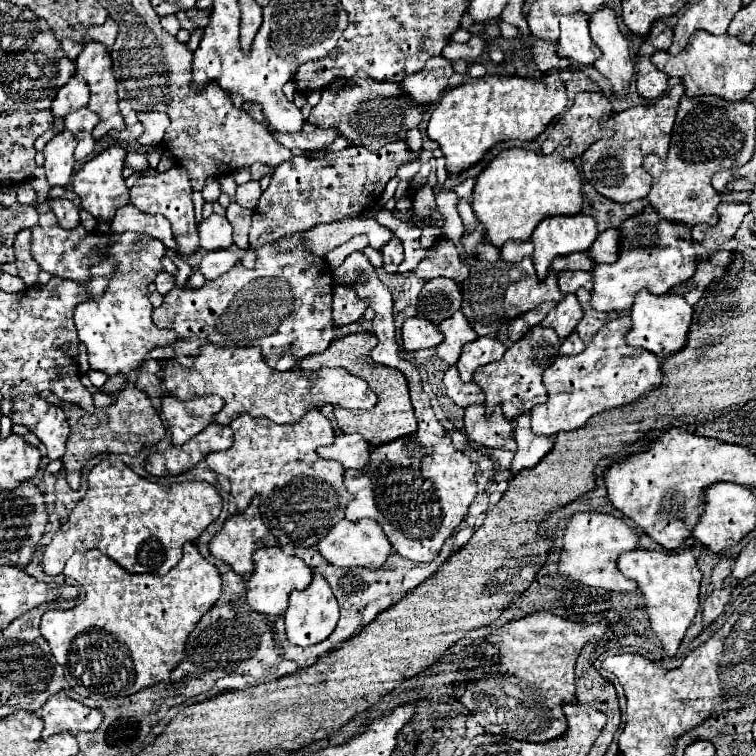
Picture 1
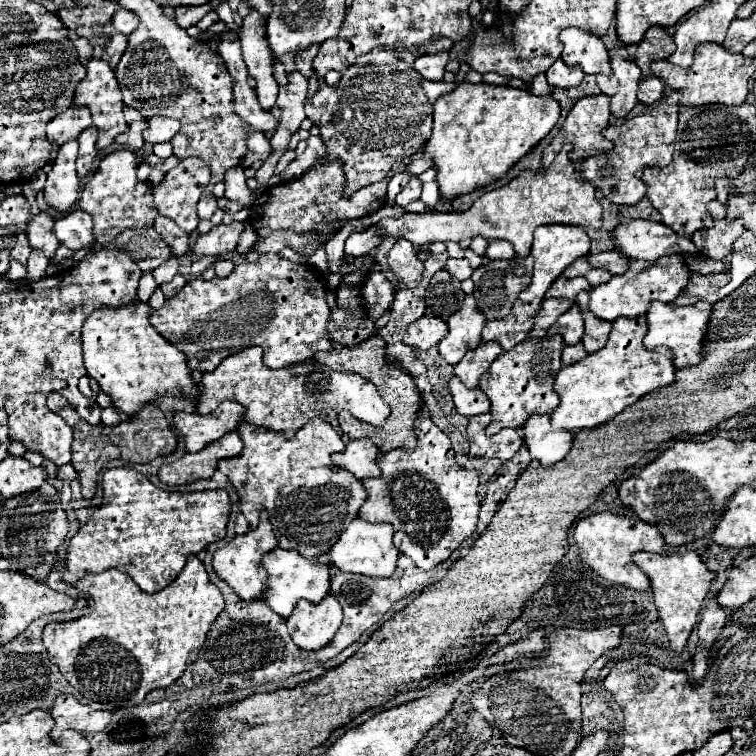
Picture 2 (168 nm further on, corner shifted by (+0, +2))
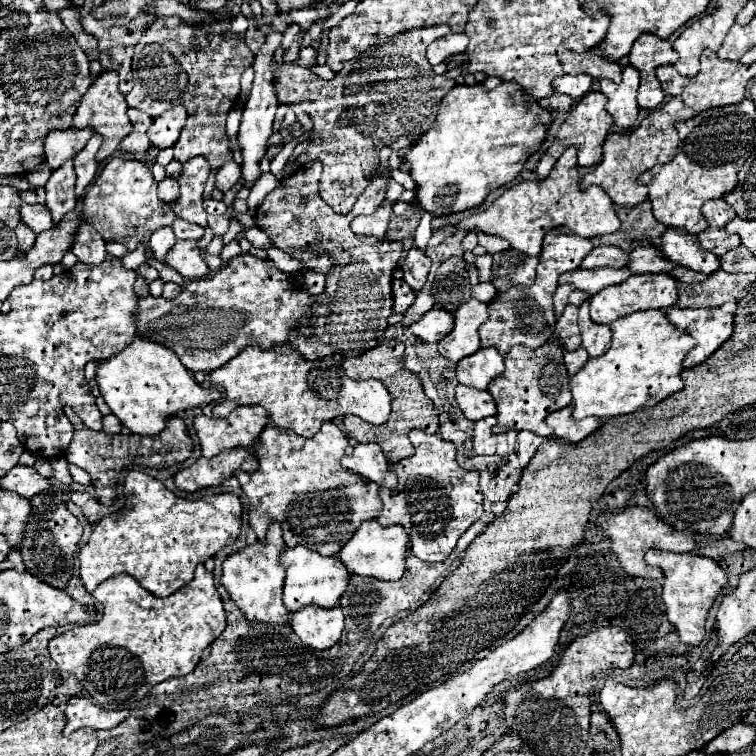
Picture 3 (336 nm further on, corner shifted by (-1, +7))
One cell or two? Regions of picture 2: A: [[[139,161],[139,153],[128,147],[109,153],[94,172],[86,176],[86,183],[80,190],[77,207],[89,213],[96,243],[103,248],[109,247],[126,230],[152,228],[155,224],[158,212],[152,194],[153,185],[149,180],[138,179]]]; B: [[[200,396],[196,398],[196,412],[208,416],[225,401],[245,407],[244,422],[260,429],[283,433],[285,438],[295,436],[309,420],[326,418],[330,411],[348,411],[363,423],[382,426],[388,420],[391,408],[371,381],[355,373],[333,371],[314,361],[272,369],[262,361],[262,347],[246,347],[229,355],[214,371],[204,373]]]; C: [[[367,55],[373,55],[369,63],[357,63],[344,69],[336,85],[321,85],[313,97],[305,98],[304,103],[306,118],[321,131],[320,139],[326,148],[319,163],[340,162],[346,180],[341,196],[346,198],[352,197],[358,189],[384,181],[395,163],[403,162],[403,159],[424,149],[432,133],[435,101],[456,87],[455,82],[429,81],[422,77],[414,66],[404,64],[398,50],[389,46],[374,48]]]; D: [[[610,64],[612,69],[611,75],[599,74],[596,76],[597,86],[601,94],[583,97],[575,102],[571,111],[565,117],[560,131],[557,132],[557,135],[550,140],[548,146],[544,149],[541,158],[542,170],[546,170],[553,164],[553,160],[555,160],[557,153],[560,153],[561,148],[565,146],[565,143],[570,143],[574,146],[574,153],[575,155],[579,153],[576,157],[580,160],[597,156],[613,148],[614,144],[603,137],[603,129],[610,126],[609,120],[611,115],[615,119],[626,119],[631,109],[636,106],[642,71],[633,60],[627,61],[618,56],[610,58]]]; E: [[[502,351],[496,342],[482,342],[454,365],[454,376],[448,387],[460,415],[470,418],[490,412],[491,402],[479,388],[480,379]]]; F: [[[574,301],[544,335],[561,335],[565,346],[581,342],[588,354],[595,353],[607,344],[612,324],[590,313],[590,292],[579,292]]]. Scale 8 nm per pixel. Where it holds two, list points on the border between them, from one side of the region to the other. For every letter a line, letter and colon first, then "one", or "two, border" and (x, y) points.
A: one
B: one
C: one
D: two, border (601, 93), (609, 100), (608, 108), (611, 114)
E: two, border (454, 376), (456, 375), (469, 388), (478, 388)
F: two, border (576, 303), (583, 322), (581, 341)

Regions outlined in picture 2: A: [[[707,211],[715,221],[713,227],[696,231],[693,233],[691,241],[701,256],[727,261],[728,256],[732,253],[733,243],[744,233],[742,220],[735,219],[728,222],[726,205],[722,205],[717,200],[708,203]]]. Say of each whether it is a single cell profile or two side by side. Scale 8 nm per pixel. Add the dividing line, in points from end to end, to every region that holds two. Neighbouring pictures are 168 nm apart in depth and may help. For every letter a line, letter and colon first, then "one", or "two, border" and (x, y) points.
A: one

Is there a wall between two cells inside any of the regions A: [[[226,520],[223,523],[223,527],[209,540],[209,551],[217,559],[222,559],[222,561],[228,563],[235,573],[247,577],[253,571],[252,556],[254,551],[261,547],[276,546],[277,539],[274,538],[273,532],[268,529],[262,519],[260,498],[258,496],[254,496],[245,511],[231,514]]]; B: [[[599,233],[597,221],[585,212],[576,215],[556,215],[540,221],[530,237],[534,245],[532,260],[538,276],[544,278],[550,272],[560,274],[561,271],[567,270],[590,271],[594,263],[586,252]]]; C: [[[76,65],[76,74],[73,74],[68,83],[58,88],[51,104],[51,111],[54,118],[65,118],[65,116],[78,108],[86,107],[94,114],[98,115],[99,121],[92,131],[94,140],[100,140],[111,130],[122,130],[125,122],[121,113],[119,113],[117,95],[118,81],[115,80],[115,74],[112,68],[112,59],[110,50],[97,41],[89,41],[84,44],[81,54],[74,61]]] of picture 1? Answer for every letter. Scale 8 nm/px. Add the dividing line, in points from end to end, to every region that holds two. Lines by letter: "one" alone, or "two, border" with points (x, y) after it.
A: one
B: two, border (585, 252), (575, 251), (558, 255), (549, 264), (550, 271)
C: two, border (76, 74), (87, 85), (89, 92), (87, 105)

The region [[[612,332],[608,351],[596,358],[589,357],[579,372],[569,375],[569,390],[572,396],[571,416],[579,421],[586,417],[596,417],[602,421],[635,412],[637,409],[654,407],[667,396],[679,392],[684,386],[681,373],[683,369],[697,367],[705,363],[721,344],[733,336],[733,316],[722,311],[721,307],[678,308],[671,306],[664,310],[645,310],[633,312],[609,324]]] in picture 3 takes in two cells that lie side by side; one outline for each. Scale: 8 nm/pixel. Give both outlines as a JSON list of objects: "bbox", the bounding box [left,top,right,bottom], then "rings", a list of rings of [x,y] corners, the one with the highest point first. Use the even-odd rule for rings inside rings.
[{"bbox":[664,307,733,369],"rings":[[[721,307],[664,309],[664,315],[673,326],[686,332],[695,345],[686,354],[683,369],[697,367],[705,363],[721,344],[733,336],[733,316],[722,311]]]},{"bbox":[569,310,695,421],"rings":[[[663,310],[633,312],[609,324],[612,332],[611,346],[608,351],[596,358],[589,357],[579,372],[569,375],[569,390],[572,396],[571,416],[579,421],[586,417],[596,417],[602,421],[635,412],[637,409],[654,407],[667,396],[679,392],[684,386],[681,373],[686,354],[693,348],[695,341],[689,334],[673,326],[666,319]]]}]

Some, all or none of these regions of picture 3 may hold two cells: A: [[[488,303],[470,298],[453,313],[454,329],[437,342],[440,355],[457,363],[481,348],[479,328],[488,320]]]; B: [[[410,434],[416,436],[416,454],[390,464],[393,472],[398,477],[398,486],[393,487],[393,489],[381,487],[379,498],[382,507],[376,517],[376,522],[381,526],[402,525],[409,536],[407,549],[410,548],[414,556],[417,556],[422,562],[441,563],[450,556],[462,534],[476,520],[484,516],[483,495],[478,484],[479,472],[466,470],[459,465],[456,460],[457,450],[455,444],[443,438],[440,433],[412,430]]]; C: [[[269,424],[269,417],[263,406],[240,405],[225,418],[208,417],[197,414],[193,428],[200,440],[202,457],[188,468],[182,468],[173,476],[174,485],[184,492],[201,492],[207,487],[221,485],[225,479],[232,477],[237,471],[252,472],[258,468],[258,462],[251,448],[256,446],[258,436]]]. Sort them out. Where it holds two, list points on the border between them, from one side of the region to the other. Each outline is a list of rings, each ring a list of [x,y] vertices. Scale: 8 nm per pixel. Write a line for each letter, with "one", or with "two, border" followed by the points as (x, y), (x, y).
A: one
B: one
C: two, border (250, 449), (236, 446), (219, 451), (213, 456), (202, 456)

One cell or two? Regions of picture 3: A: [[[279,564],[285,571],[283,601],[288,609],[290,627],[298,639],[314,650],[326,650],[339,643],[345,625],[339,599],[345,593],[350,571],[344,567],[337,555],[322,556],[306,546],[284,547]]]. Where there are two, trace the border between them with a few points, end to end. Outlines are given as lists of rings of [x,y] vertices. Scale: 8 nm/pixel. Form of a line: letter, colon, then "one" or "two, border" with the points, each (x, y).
A: two, border (338, 605), (332, 607), (322, 607), (315, 604), (304, 605), (290, 615)

